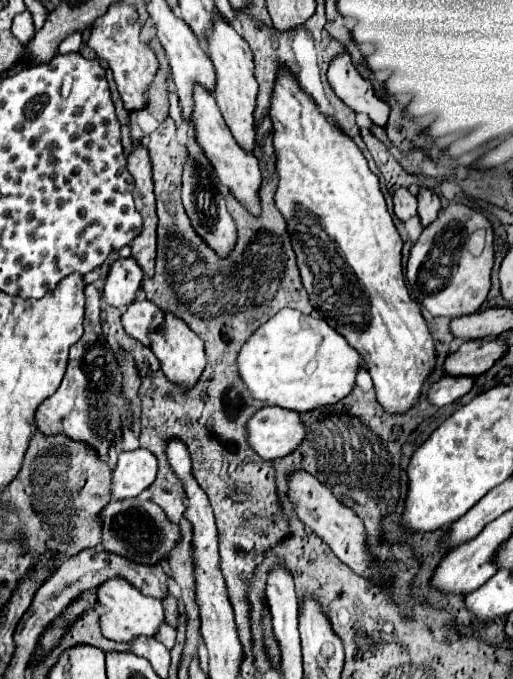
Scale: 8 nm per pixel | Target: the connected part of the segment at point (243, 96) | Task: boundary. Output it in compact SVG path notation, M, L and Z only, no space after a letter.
M214 12L214 16L212 16L212 26L206 36L206 52L216 68L216 84L212 90L216 104L220 108L228 128L232 130L234 138L238 140L238 144L246 150L252 150L254 148L254 132L256 132L252 112L254 112L256 94L258 94L258 82L254 80L252 52L250 52L246 40L234 30L234 26L220 12Z

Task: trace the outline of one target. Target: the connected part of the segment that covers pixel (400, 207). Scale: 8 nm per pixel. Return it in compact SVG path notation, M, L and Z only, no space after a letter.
M400 188L394 194L394 214L404 222L416 216L416 196L410 194L406 188Z

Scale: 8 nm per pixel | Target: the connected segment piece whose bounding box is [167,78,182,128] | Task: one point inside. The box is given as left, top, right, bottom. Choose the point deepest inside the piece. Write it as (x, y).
(175, 110)

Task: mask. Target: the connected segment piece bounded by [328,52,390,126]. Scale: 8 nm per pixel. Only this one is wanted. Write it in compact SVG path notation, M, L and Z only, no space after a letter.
M350 54L334 56L328 68L328 82L338 98L342 98L354 112L364 112L378 126L386 126L390 106L374 96L374 88L354 68Z

